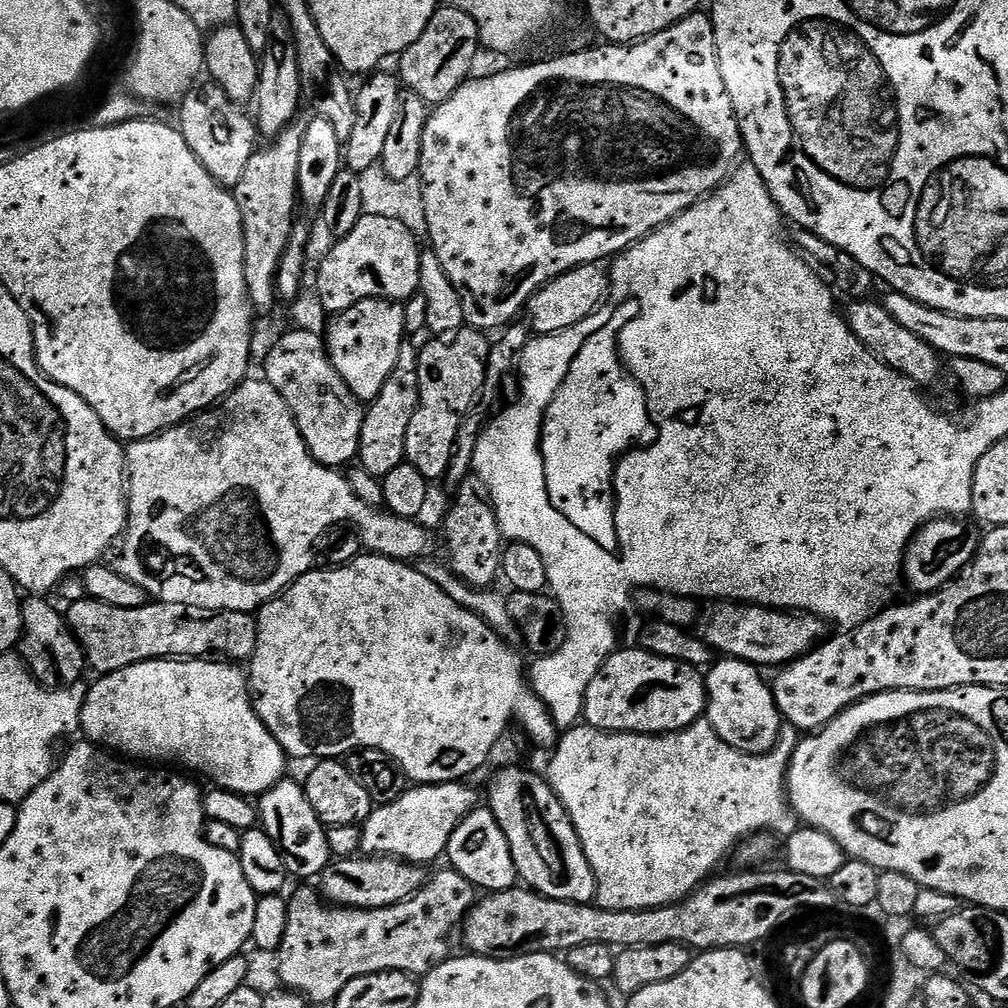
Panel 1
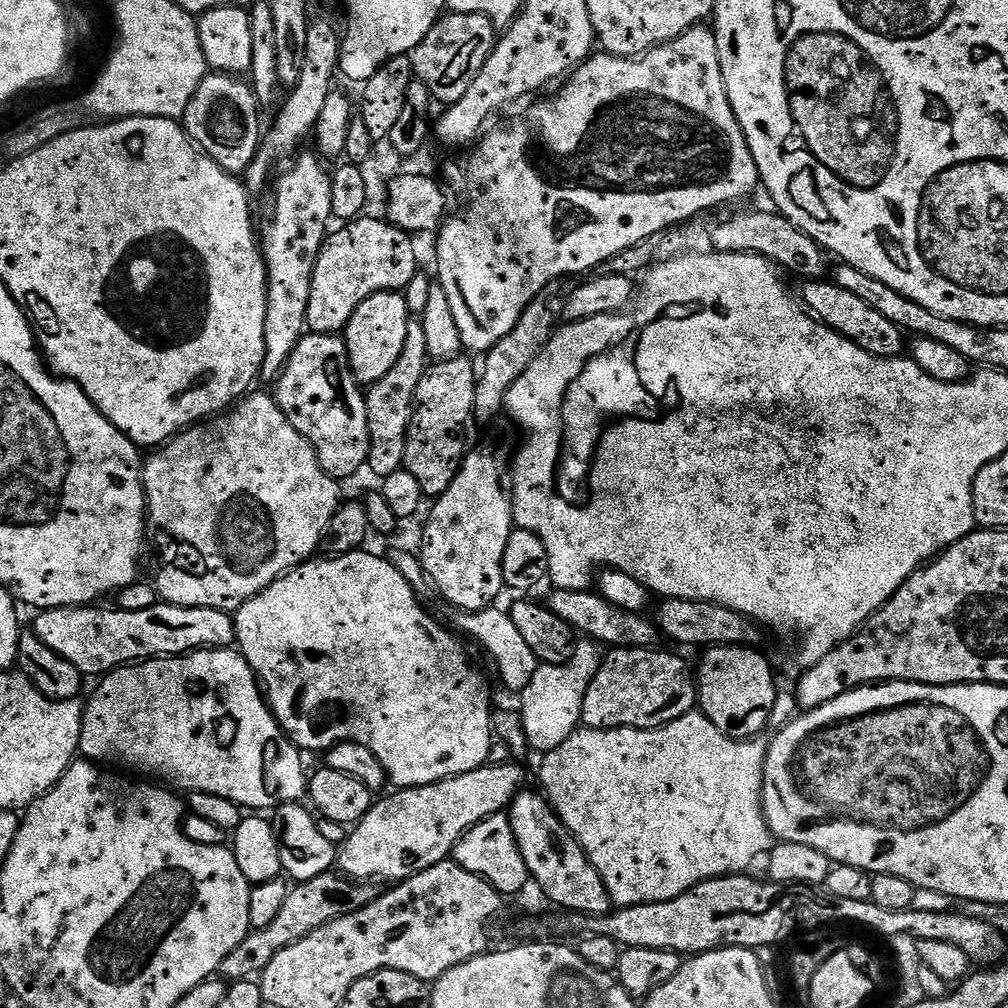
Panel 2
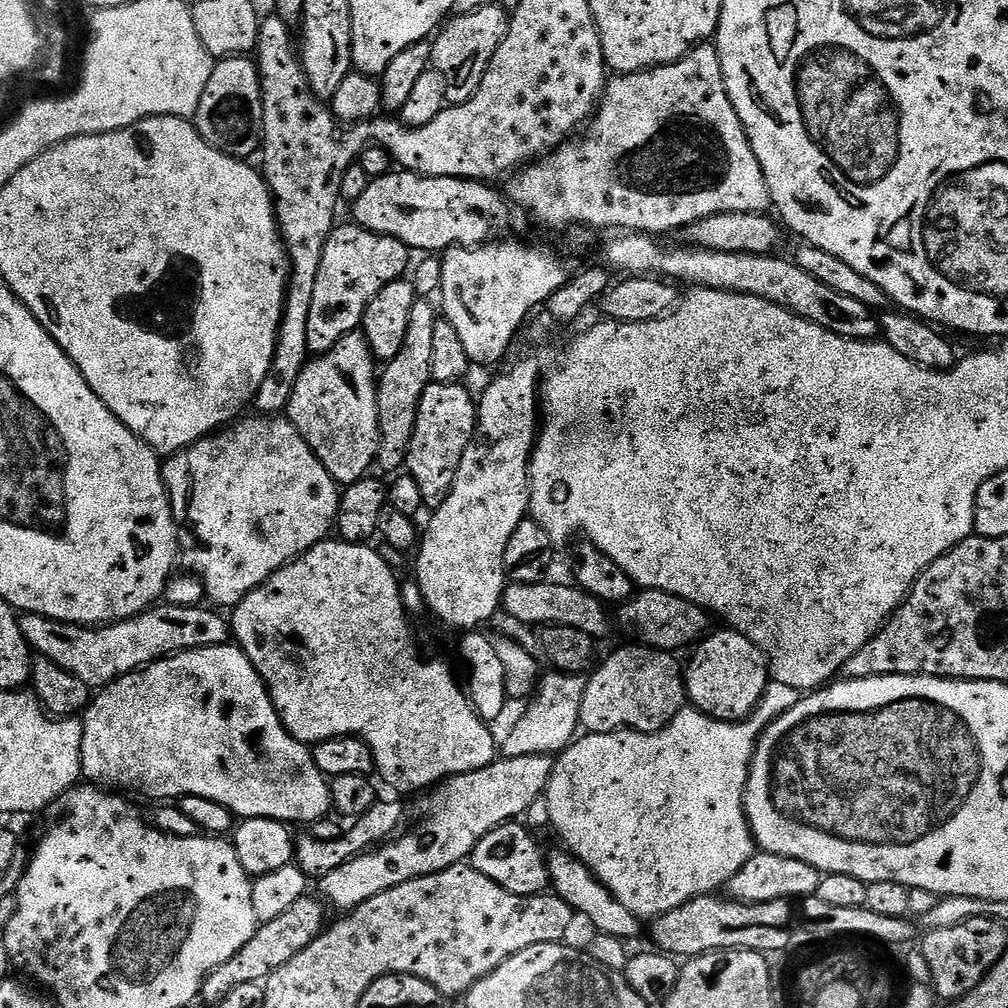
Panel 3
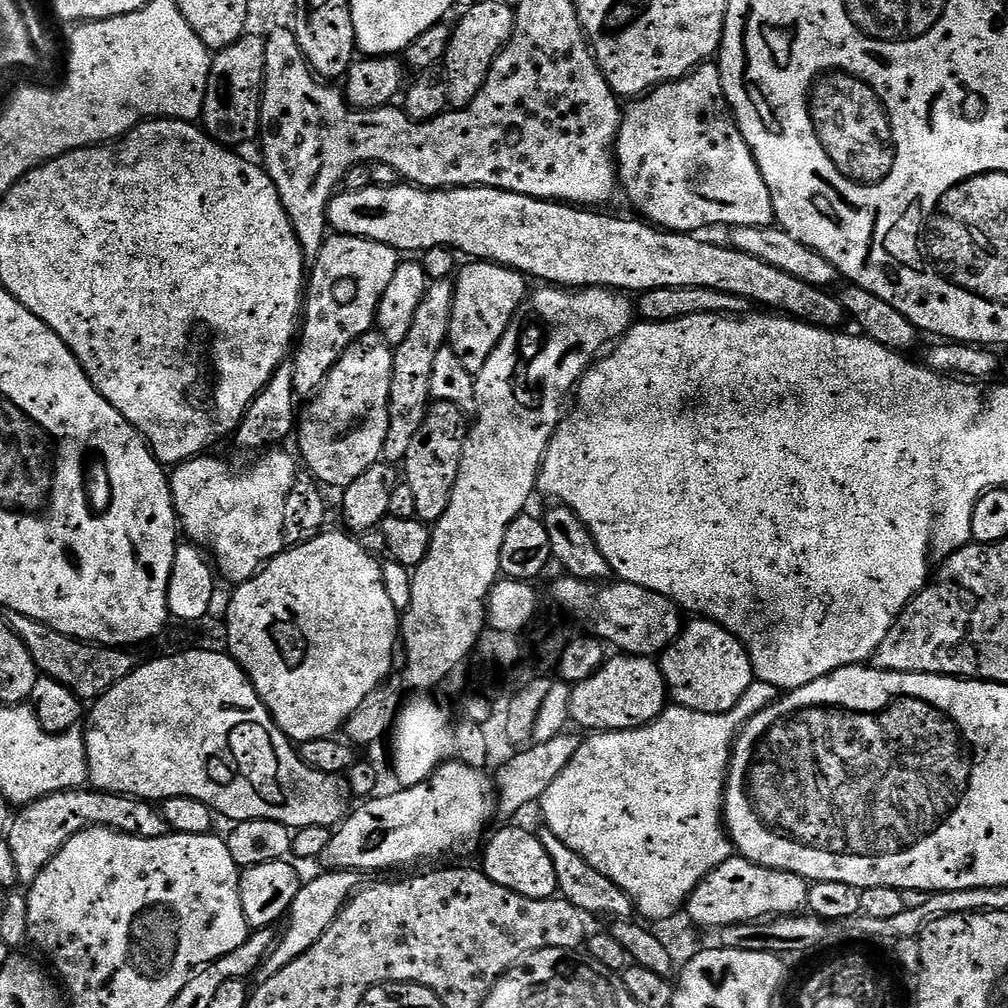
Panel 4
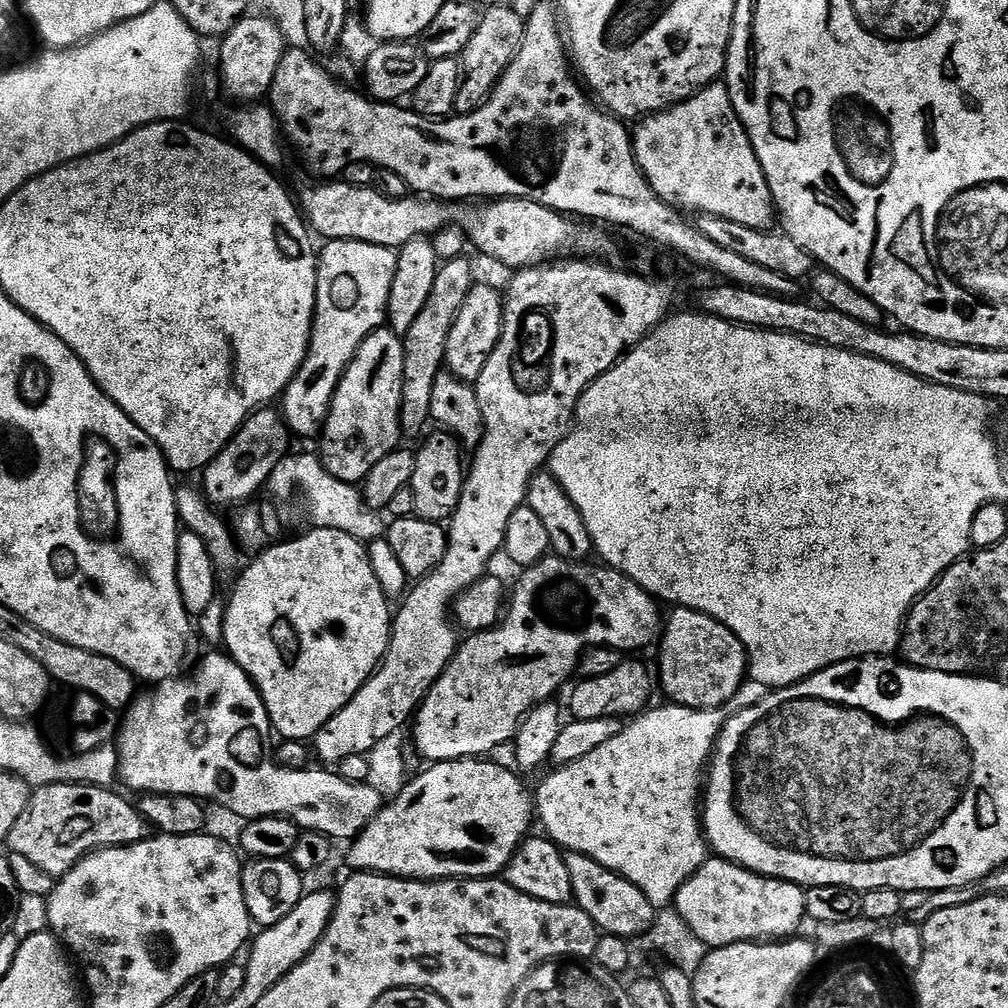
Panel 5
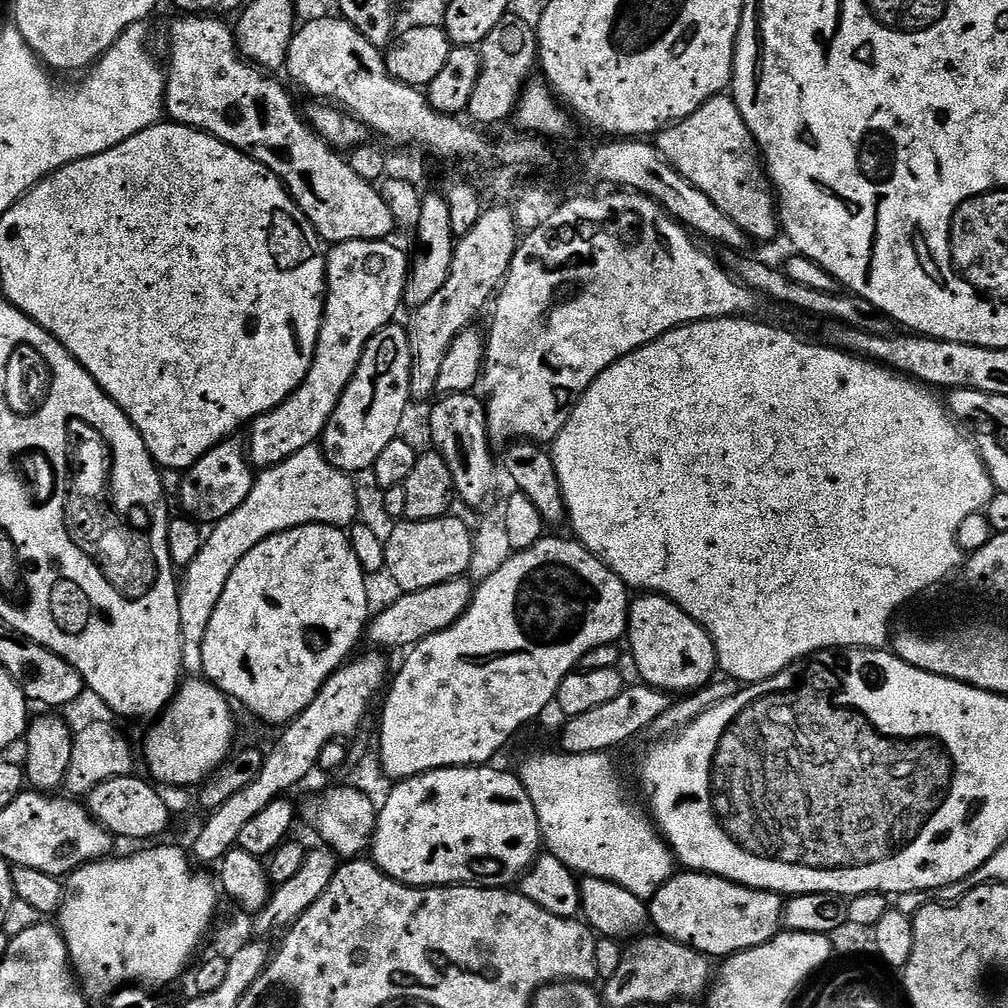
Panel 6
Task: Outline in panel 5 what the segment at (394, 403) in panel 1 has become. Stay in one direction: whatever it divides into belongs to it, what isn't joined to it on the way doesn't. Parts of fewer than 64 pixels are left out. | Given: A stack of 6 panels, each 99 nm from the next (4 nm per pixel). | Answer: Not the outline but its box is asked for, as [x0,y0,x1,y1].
[400,259,474,428]

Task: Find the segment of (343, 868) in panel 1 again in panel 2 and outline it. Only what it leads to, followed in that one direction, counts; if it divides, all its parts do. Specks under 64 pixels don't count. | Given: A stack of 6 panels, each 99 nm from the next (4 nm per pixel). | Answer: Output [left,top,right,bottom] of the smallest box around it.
[219,870,378,982]

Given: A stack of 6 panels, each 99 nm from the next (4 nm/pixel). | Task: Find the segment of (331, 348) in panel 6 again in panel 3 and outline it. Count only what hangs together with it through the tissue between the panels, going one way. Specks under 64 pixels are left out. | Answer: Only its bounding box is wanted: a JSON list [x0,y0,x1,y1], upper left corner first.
[306,222,409,353]

